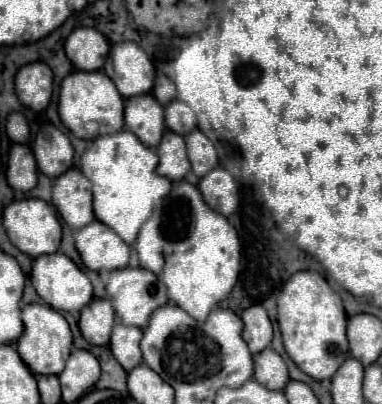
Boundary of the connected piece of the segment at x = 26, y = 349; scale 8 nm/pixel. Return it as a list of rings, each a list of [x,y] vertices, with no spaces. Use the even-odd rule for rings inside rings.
[[[31,303],[21,309],[23,319],[23,335],[17,339],[17,353],[27,363],[27,367],[37,375],[59,375],[65,367],[65,361],[71,353],[73,335],[69,329],[69,323],[49,305]]]

